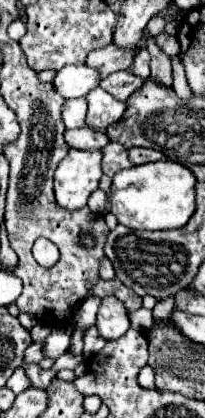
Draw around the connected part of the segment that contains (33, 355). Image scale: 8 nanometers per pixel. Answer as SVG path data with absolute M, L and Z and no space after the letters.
M44 341L34 342L25 351L25 361L27 363L33 363L35 361L41 361L44 357L42 355L41 349L43 347Z

